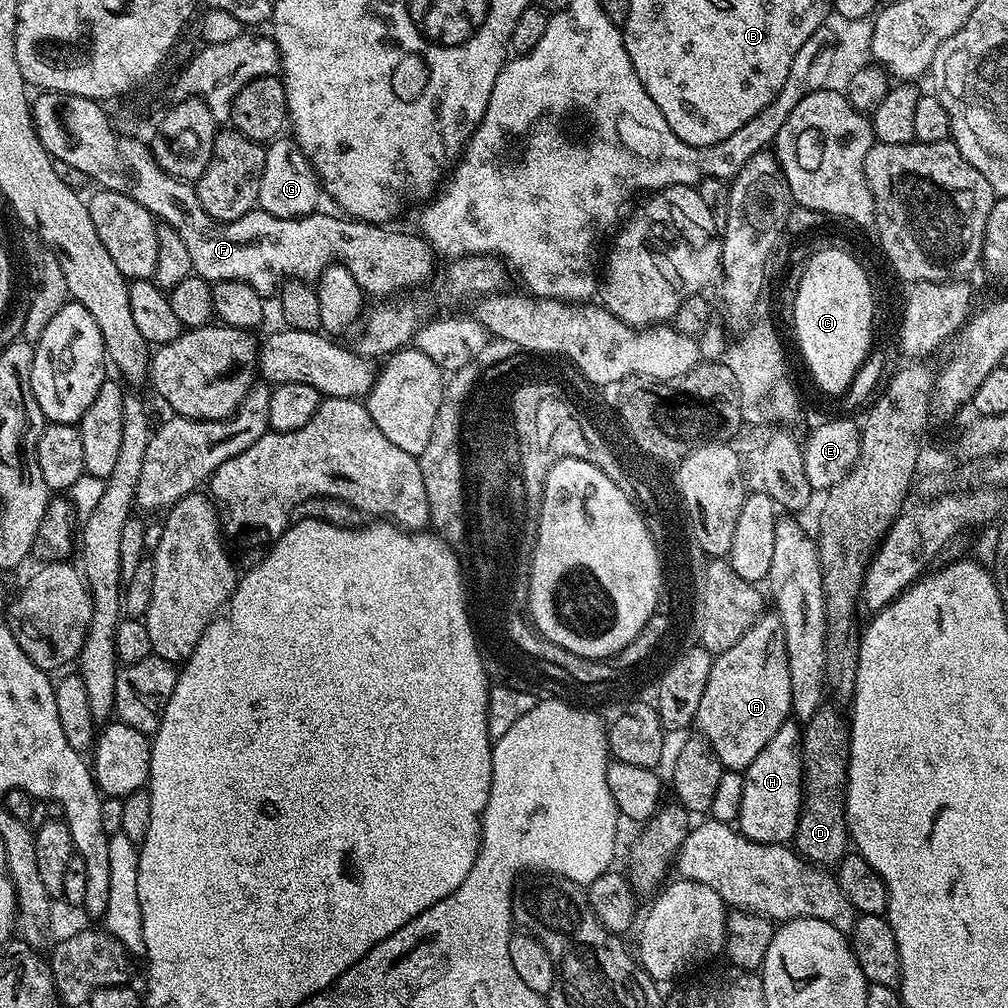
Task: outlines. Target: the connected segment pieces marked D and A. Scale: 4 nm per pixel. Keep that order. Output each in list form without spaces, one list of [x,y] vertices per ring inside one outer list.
[[[822,706],[803,725],[800,757],[804,763],[804,801],[794,837],[795,851],[809,864],[835,866],[850,848],[848,835],[848,745],[850,724],[835,712]]]
[[[764,614],[761,615],[754,626],[750,626],[750,630],[746,630],[746,634],[742,634],[742,638],[738,638],[738,642],[734,642],[734,646],[730,646],[730,650],[719,653],[719,655],[713,659],[710,678],[706,678],[706,690],[702,694],[702,702],[698,702],[694,728],[699,735],[710,742],[714,754],[720,760],[721,764],[724,765],[725,769],[743,770],[750,766],[750,762],[754,762],[754,758],[758,758],[758,754],[762,754],[762,746],[766,746],[766,742],[770,742],[770,738],[774,738],[774,734],[778,734],[778,730],[781,726],[789,723],[791,716],[792,695],[790,694],[790,666],[786,658],[786,642],[784,641],[782,622],[779,616],[775,614]]]

